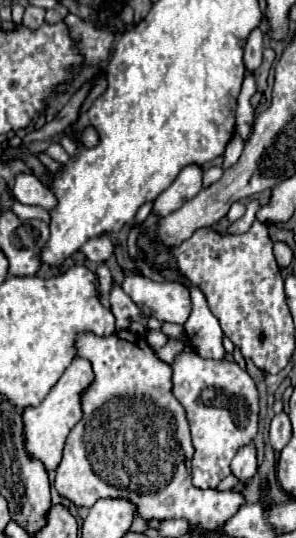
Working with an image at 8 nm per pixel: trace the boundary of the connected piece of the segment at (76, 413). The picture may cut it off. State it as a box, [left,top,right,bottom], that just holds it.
[22,358,94,470]

